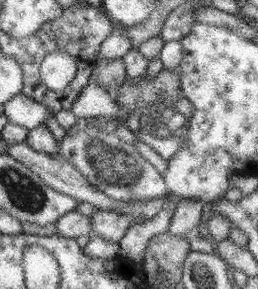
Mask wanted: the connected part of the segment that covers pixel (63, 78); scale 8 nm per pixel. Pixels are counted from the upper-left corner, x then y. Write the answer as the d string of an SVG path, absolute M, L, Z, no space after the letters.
M66 51L49 52L40 65L42 82L53 91L66 88L78 70L76 61Z

